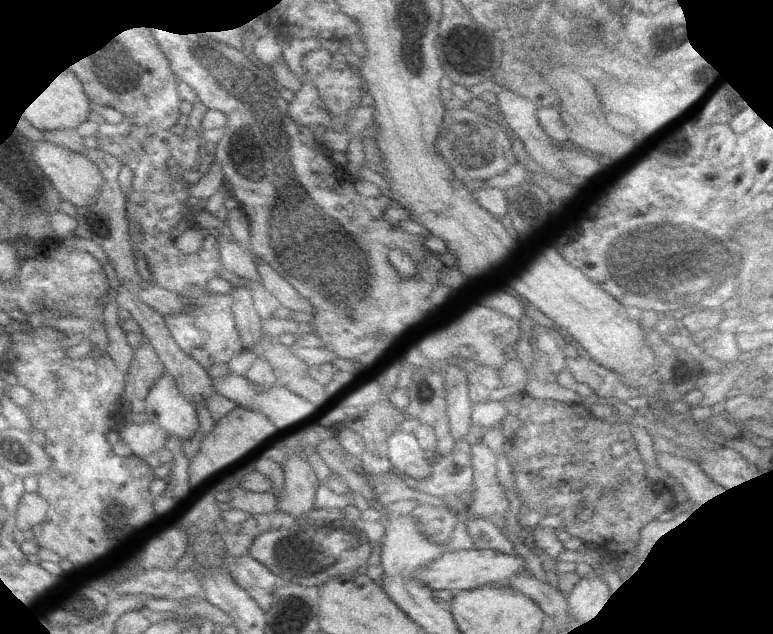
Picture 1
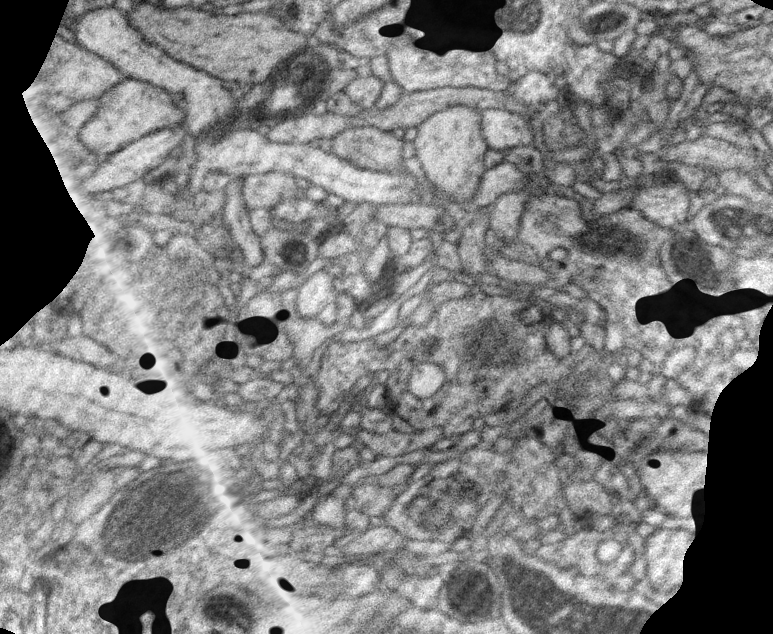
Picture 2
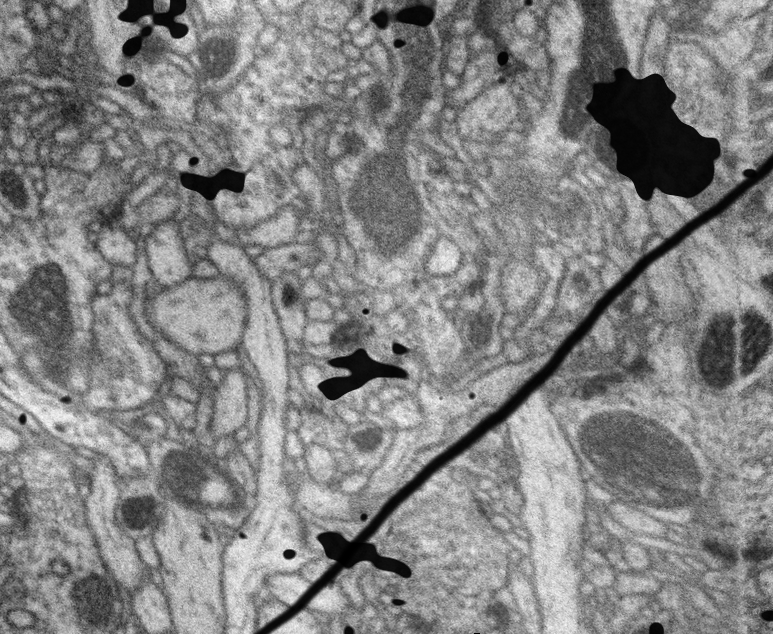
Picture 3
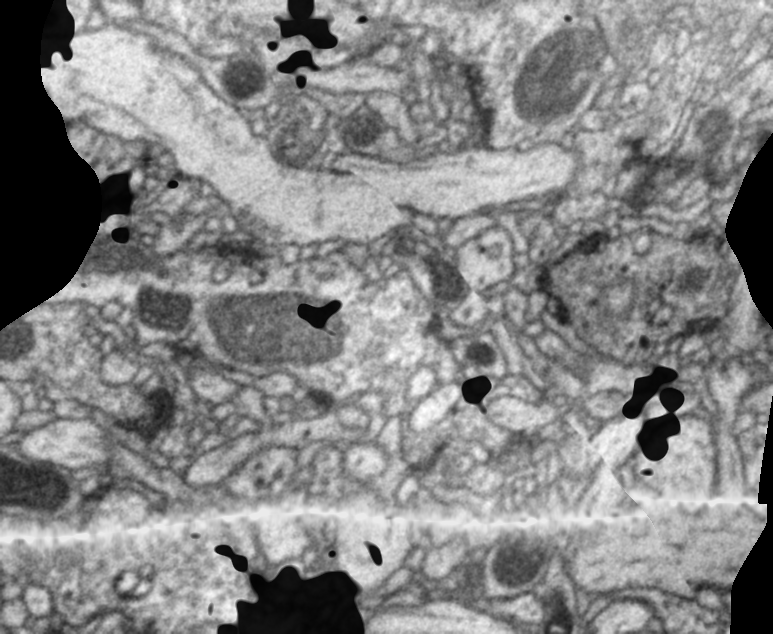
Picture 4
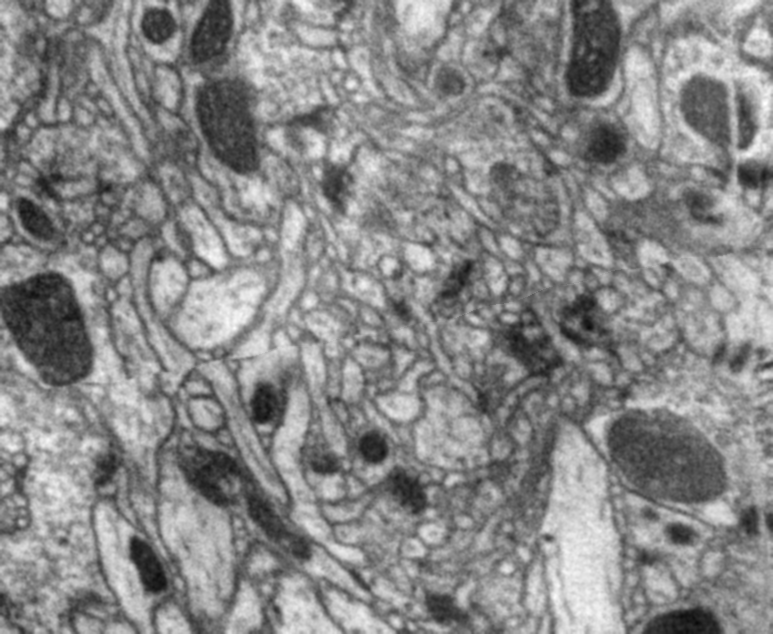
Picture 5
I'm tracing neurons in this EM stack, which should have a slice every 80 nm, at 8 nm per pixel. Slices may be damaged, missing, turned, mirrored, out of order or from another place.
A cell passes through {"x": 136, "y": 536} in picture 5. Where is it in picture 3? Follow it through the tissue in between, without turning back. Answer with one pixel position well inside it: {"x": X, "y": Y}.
{"x": 119, "y": 552}

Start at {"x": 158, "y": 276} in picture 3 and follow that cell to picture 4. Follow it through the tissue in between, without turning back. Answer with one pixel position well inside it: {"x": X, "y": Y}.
{"x": 281, "y": 539}

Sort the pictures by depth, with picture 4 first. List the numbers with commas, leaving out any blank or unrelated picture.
4, 1, 3, 2, 5

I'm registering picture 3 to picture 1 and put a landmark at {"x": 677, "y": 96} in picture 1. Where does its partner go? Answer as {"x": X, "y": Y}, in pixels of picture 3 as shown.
{"x": 747, "y": 290}

